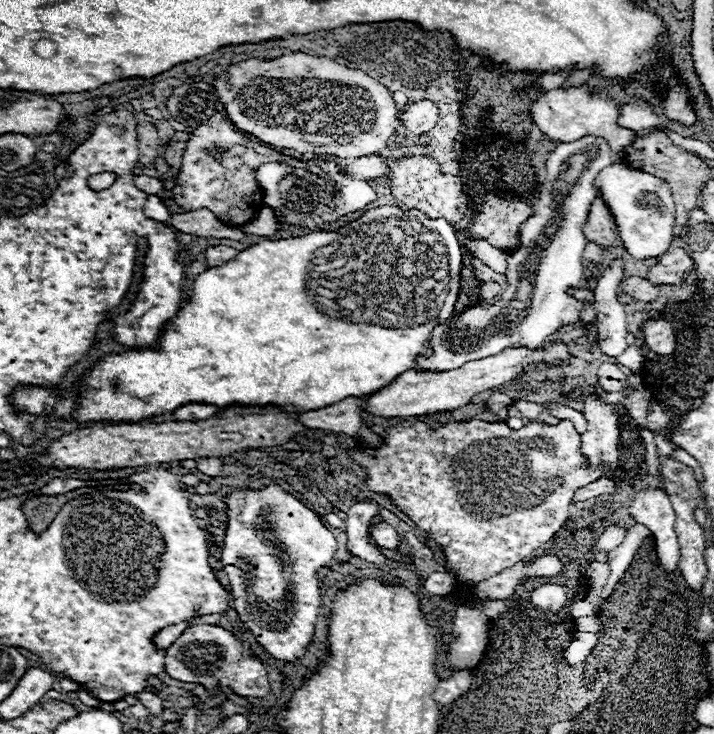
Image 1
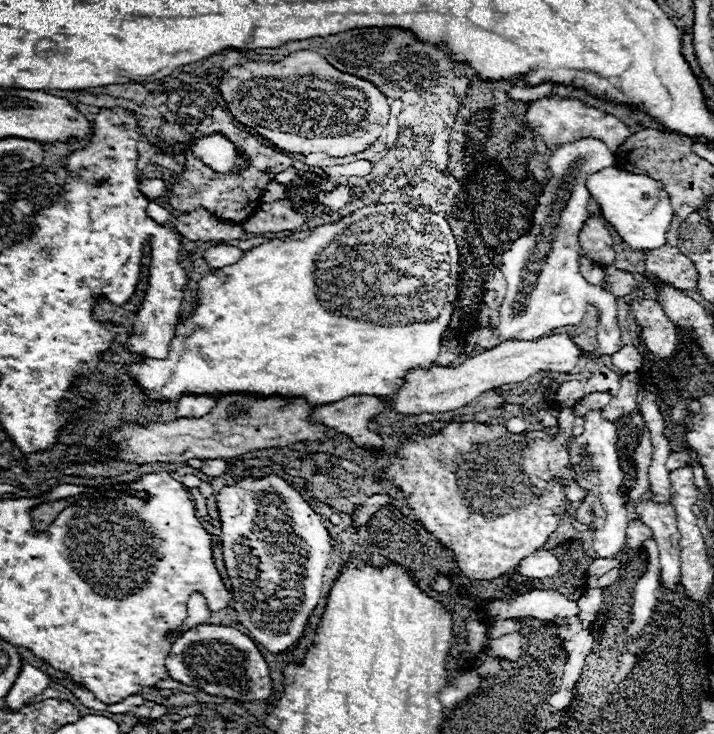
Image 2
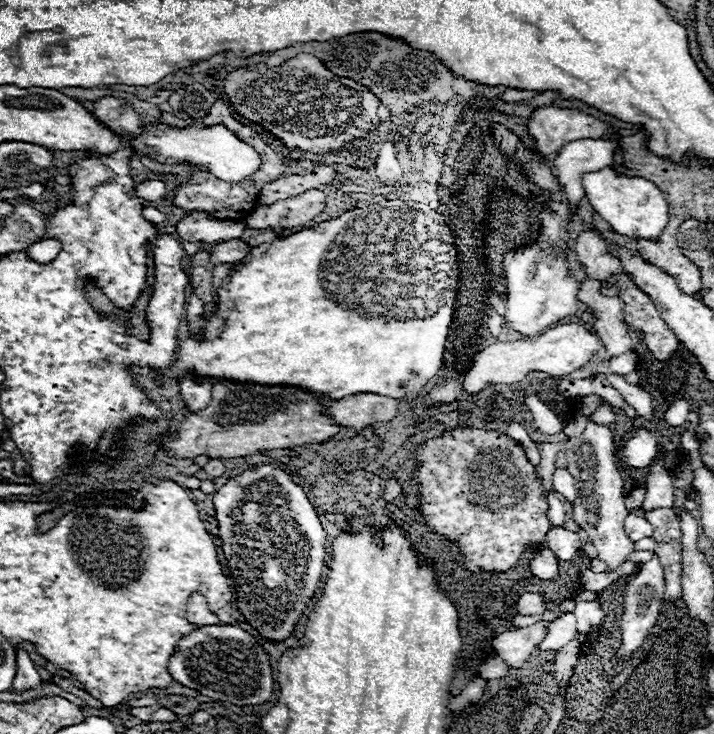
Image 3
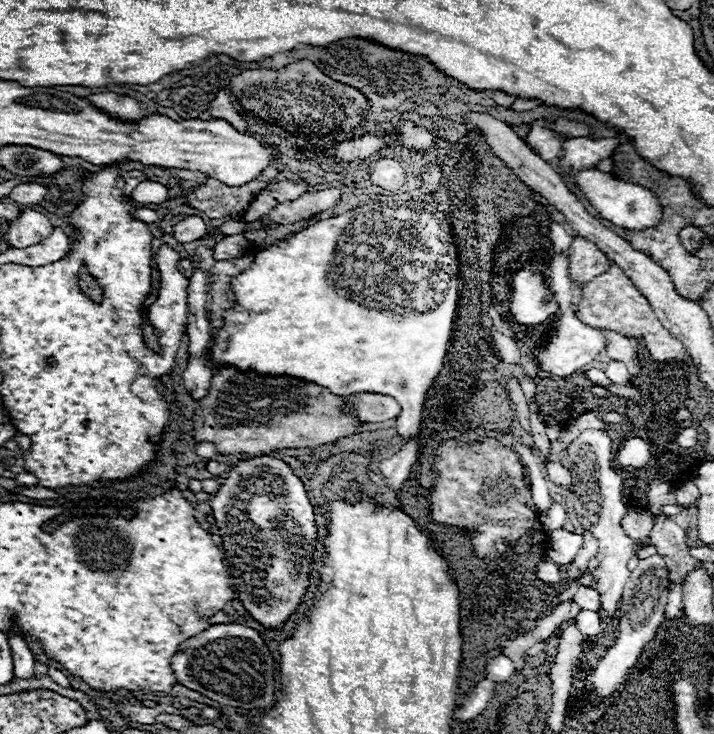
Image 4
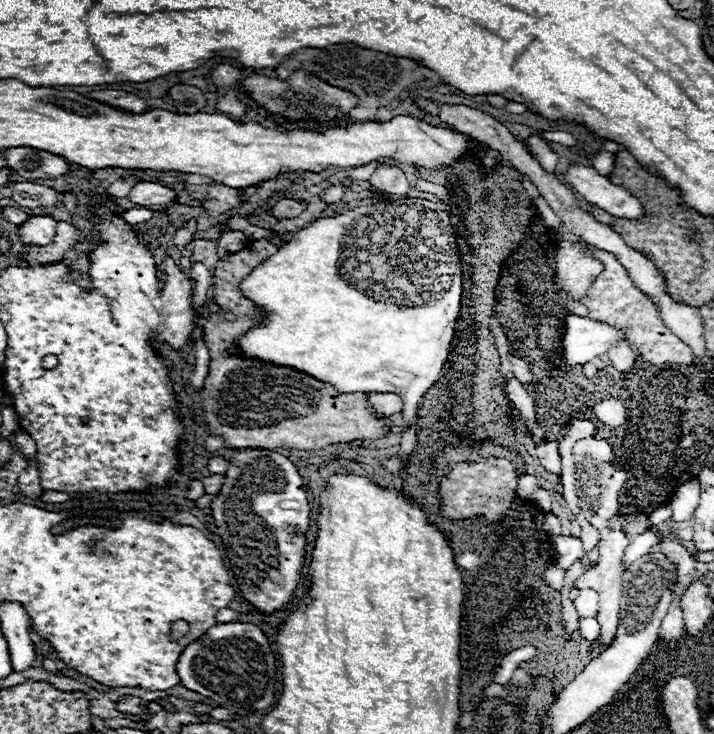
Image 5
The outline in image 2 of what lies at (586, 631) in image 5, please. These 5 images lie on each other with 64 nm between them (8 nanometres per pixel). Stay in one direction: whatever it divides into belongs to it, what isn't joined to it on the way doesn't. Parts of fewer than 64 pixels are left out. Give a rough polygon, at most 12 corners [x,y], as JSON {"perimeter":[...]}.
{"perimeter":[[604,588],[586,590],[578,600],[580,620],[596,620]]}

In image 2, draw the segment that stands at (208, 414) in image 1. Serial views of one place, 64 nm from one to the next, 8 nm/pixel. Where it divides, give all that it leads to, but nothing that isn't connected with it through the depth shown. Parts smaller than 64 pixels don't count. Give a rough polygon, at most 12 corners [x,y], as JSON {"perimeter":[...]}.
{"perimeter":[[182,396],[178,418],[200,418],[214,408],[208,396]]}

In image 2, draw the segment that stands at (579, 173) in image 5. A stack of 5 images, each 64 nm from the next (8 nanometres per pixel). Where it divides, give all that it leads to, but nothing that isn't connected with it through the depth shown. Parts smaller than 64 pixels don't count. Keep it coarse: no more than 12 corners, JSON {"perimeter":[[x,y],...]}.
{"perimeter":[[618,166],[588,176],[630,250],[666,244],[674,210],[662,182]]}

